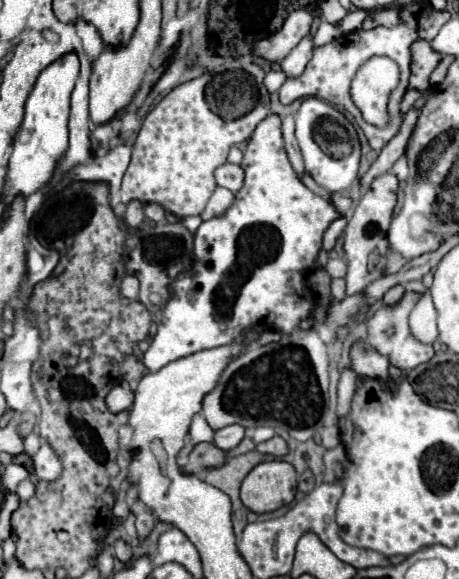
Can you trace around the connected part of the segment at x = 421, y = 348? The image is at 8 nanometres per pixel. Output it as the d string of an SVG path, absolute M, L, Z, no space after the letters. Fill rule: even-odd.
M406 292L404 298L394 304L394 306L386 306L382 310L378 310L374 314L374 318L370 318L368 322L368 338L366 344L376 348L380 354L386 354L390 358L390 364L402 368L402 370L412 370L424 362L428 362L434 356L434 348L428 344L420 344L418 340L412 340L412 334L408 332L408 312L412 310L412 304L416 304L420 296L414 292Z

